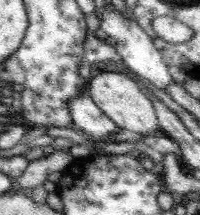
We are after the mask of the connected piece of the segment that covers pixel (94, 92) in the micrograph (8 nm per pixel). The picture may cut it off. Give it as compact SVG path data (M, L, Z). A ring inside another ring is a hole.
M117 71L99 73L90 80L89 95L102 113L110 118L118 128L145 134L161 133L160 120L157 118L157 110L153 106L152 99L133 79L129 79L126 75Z

